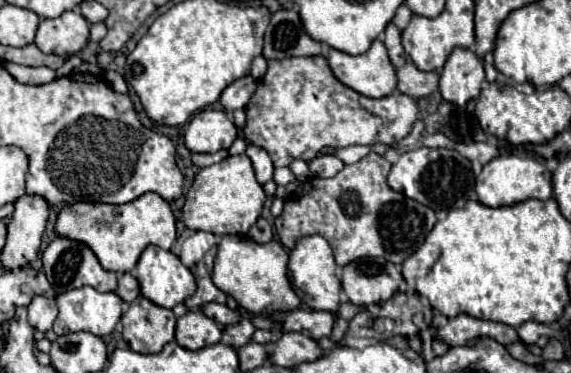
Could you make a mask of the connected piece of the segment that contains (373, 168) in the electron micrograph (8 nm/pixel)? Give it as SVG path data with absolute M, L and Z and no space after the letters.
M372 151L358 163L346 165L336 177L312 177L306 181L304 191L298 197L290 197L282 215L274 221L282 245L294 249L298 239L318 233L334 249L336 265L344 267L360 257L386 257L400 265L424 243L436 223L436 213L418 201L408 205L408 199L386 183L388 171L388 159Z

